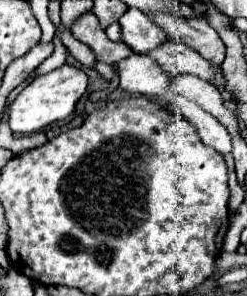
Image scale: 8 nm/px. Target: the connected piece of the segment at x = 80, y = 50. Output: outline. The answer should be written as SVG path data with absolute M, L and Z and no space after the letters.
M64 32L64 34L62 34L62 40L64 40L64 46L70 50L70 54L72 54L77 61L86 67L94 69L97 60L94 52L92 52L86 44L82 44L82 42L76 40L70 32Z

